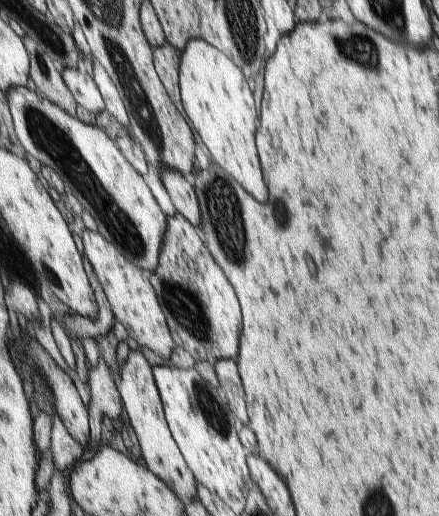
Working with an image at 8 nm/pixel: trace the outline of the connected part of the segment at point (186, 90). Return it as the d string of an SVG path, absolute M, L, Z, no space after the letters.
M190 39L180 55L179 85L185 117L193 131L204 141L202 147L208 151L210 161L229 173L252 197L258 197L258 201L268 201L268 189L262 177L255 139L256 131L260 129L262 105L258 105L258 93L254 93L254 80L250 75L244 75L244 69L240 69L222 51L212 47L210 42Z

